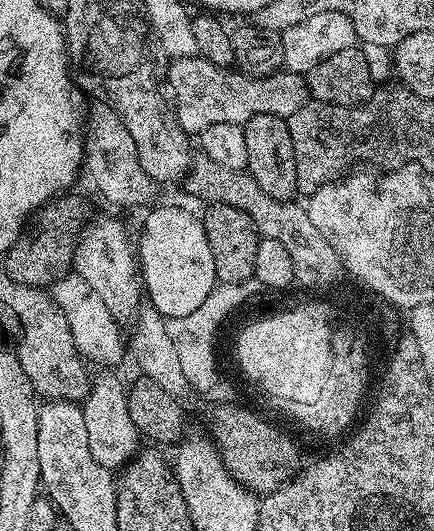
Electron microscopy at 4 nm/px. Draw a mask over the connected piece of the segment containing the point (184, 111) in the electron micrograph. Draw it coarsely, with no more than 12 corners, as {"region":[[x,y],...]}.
{"region":[[198,56],[167,70],[189,136],[309,101],[302,74],[255,78]]}

